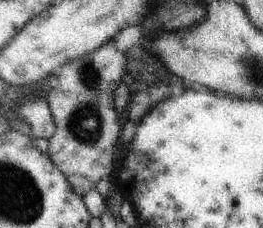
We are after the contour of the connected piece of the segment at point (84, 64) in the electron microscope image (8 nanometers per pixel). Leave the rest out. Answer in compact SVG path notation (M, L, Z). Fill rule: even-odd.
M108 41L98 51L61 67L58 84L47 97L56 131L45 154L64 173L78 197L86 197L103 177L112 178L123 129L114 105L114 91L124 73L126 55L116 49L114 41Z

